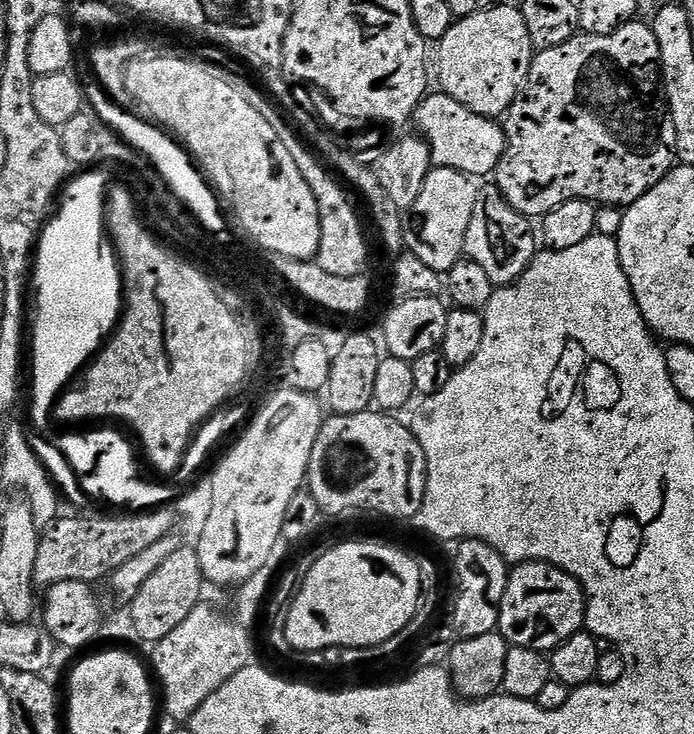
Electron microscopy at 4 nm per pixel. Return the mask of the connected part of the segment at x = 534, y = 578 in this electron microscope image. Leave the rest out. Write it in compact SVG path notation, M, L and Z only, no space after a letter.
M529 560L526 564L517 564L508 573L506 594L500 603L500 635L507 638L514 648L529 648L545 654L551 654L555 648L562 646L566 638L584 628L586 601L584 589L569 572L563 572L552 564L543 564L540 560Z

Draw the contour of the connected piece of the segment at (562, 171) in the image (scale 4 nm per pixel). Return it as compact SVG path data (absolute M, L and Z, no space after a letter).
M640 23L623 24L617 32L611 32L605 36L578 34L570 42L562 42L562 46L541 48L533 55L524 91L508 107L502 120L504 135L508 137L508 150L494 173L495 187L500 189L500 193L506 198L506 202L510 202L510 206L514 206L514 210L518 210L529 218L542 218L550 210L562 206L562 202L571 200L590 200L597 206L611 206L623 210L628 205L638 202L638 198L642 198L642 194L646 194L651 188L658 186L658 182L662 182L662 178L666 178L672 171L678 160L676 131L662 83L658 38L654 38L651 23Z

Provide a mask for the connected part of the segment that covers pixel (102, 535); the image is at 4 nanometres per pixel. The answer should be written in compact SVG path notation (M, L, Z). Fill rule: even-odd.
M161 506L155 510L140 510L135 514L128 514L132 516L68 516L65 515L63 518L57 519L55 522L47 525L43 529L40 545L38 546L38 562L34 562L34 578L36 579L37 585L41 589L47 590L52 585L58 582L86 582L87 584L95 585L96 580L107 581L111 577L112 573L118 570L118 566L126 566L126 562L130 562L130 558L134 558L141 552L141 550L147 550L154 542L158 542L160 538L166 538L167 536L173 535L174 529L172 528L176 524L176 516L172 513L173 509L168 506Z

